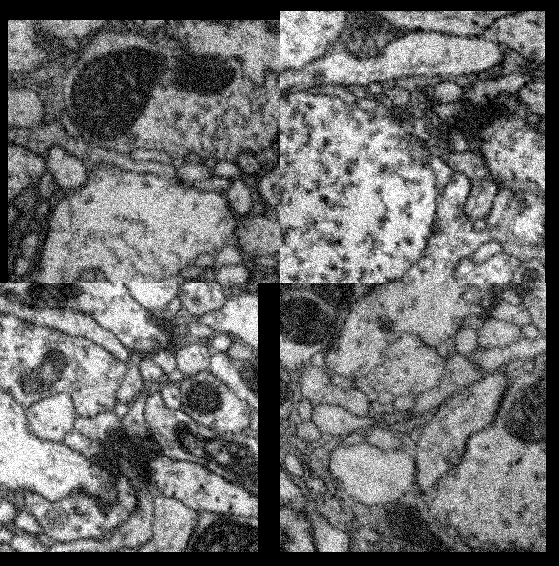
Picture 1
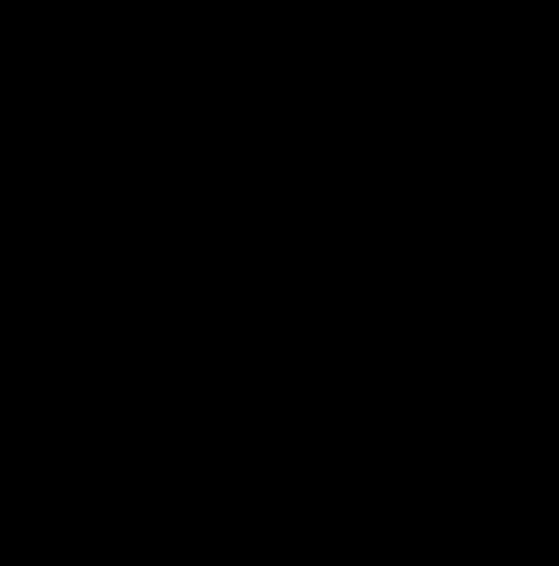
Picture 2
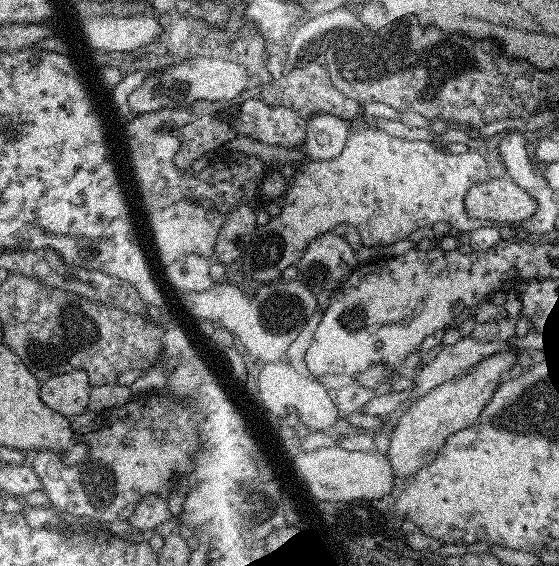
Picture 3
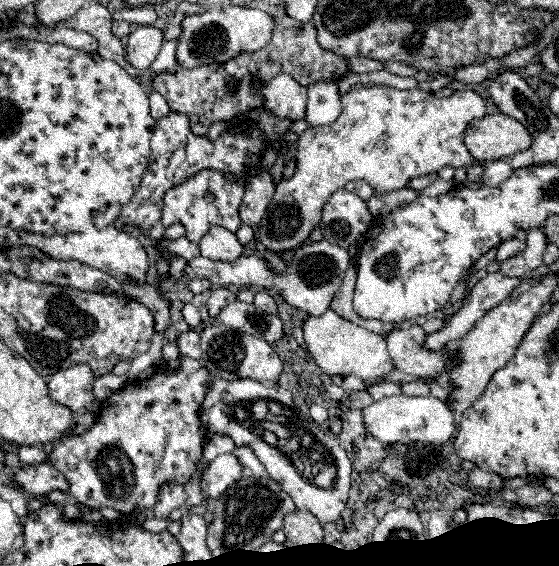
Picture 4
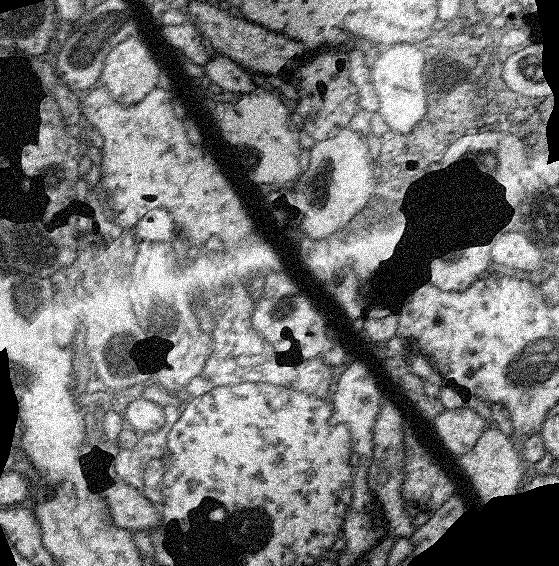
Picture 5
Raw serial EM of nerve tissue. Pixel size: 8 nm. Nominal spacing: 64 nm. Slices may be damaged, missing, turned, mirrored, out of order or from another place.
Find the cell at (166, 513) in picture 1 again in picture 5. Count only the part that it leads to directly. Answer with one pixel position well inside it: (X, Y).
(515, 249)

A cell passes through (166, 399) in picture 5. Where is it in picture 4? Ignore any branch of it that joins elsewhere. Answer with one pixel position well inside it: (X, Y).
(166, 62)

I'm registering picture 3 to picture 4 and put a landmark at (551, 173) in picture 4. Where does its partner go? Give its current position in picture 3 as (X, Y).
(542, 244)

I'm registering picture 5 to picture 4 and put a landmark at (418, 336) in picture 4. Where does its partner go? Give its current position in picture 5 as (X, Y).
(309, 112)

